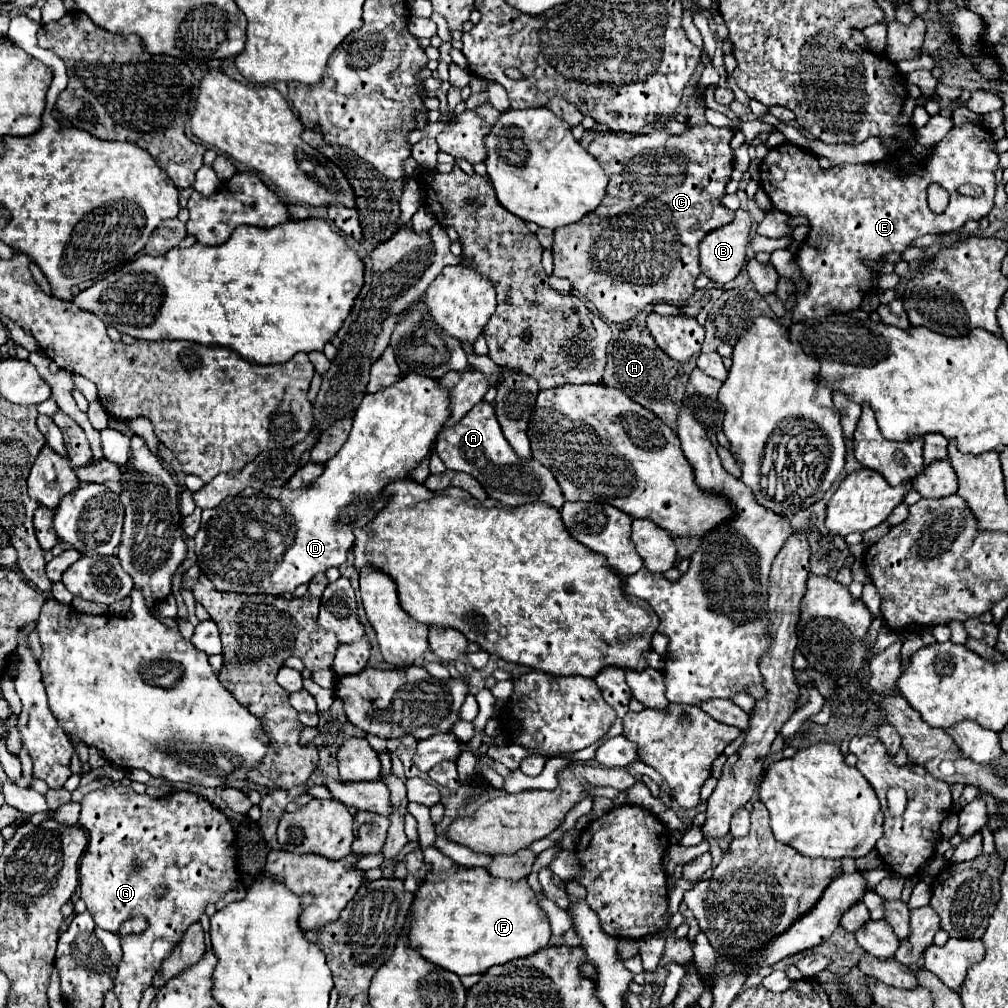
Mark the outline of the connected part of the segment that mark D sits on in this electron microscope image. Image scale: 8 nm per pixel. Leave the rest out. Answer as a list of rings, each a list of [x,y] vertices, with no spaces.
[[[411,372],[393,386],[375,394],[367,394],[355,412],[347,442],[337,456],[325,462],[323,474],[313,484],[301,490],[245,488],[241,494],[229,496],[219,506],[207,508],[203,512],[201,528],[195,534],[195,554],[201,572],[221,592],[279,596],[311,582],[315,574],[323,574],[331,566],[339,568],[347,560],[347,550],[353,546],[353,530],[369,524],[385,506],[381,498],[383,488],[389,482],[407,478],[409,470],[429,454],[429,448],[447,416],[447,390],[441,390],[437,380],[421,374]]]

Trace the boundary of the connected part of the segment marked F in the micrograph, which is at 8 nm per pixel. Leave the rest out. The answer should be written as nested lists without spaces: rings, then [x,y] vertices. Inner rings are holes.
[[[409,804],[407,810],[419,822],[419,844],[425,862],[431,864],[407,914],[407,942],[411,950],[457,976],[469,976],[483,974],[495,964],[529,956],[547,946],[551,938],[549,922],[539,910],[535,894],[525,878],[495,878],[485,872],[485,868],[467,868],[453,862],[435,848],[437,834],[433,830],[429,808]]]

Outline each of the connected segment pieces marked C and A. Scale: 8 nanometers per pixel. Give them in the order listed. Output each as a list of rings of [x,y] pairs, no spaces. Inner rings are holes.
[[[697,100],[689,102],[687,122],[691,130],[681,136],[667,132],[651,132],[633,138],[599,136],[587,148],[587,152],[599,160],[601,168],[605,168],[609,178],[607,192],[593,214],[585,214],[585,218],[573,226],[559,226],[555,230],[553,274],[567,278],[573,290],[591,300],[607,322],[627,322],[643,312],[645,306],[659,302],[687,302],[695,292],[693,282],[701,274],[697,252],[701,238],[733,220],[733,210],[725,208],[721,202],[733,172],[733,150],[729,148],[733,132],[729,128],[711,126],[703,112]],[[643,198],[657,198],[655,218],[649,216],[651,212],[645,212],[653,210],[653,202],[645,202]]]
[[[489,402],[475,404],[453,428],[439,434],[437,454],[449,470],[461,470],[471,474],[487,490],[489,498],[495,498],[505,506],[521,506],[539,500],[559,510],[565,502],[561,488],[549,468],[545,468],[535,458],[517,458],[517,454],[505,440],[495,410]]]

